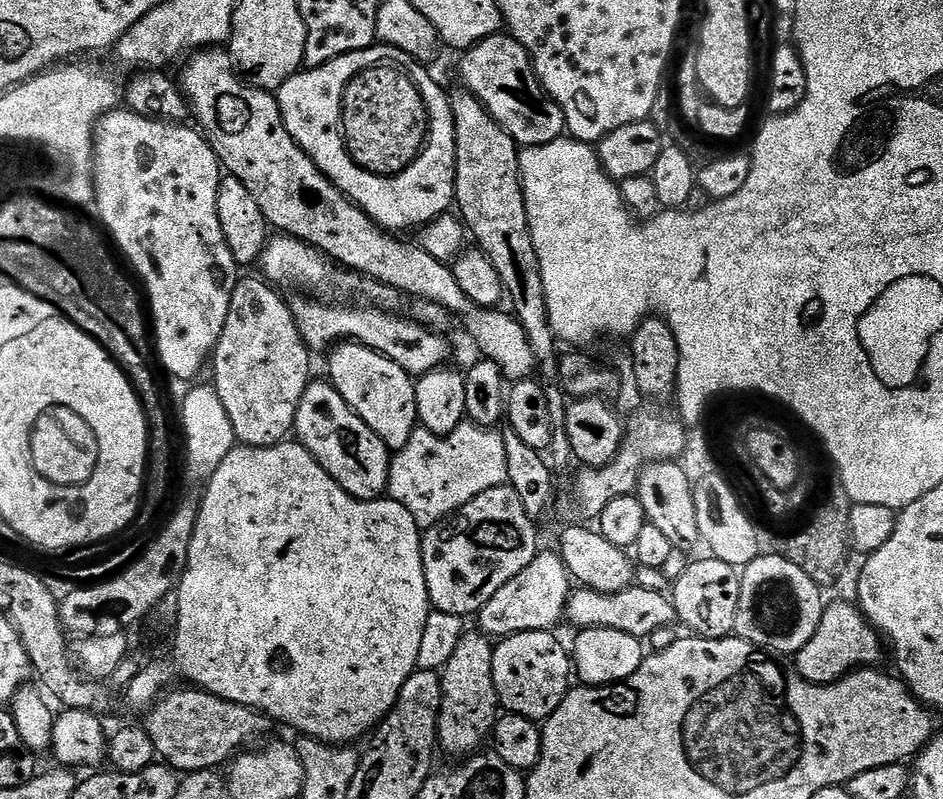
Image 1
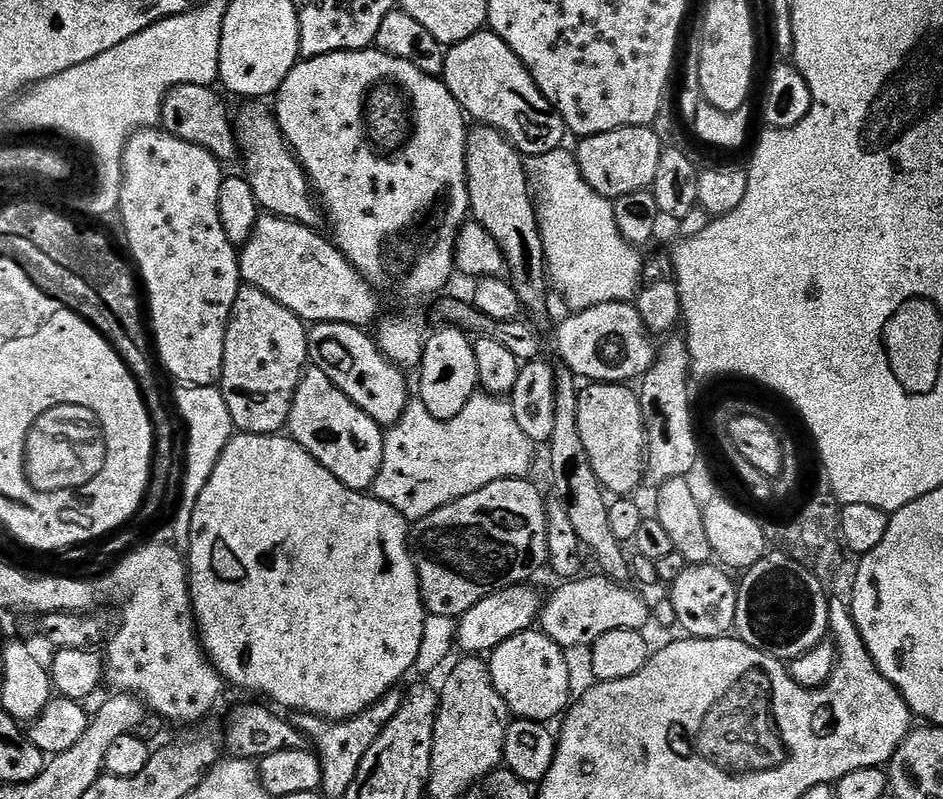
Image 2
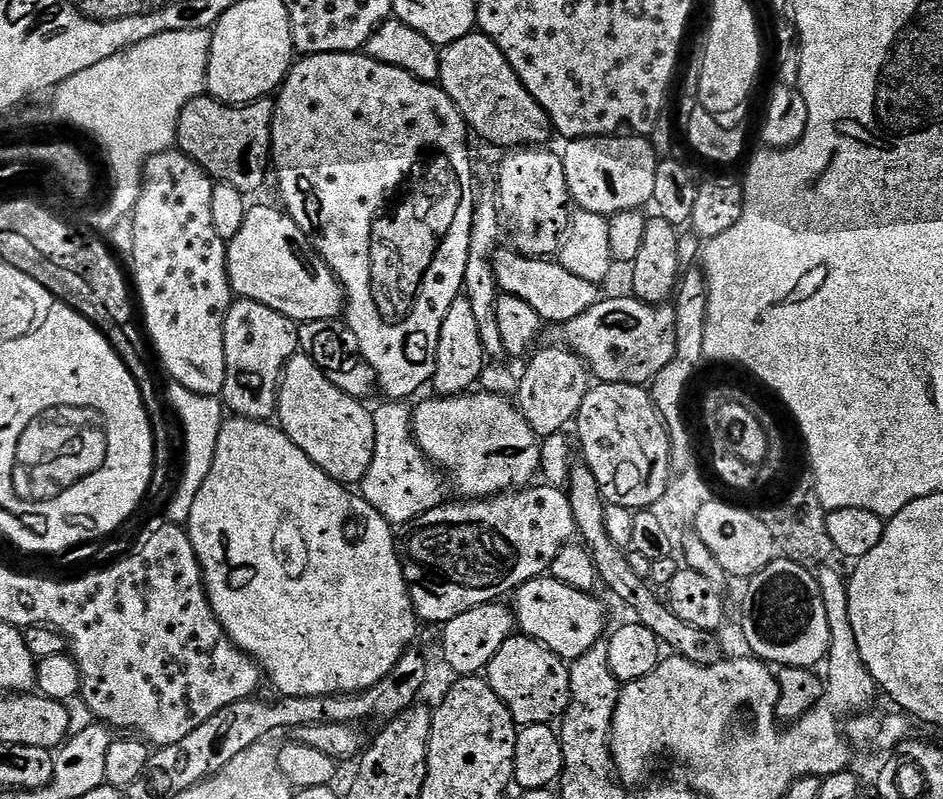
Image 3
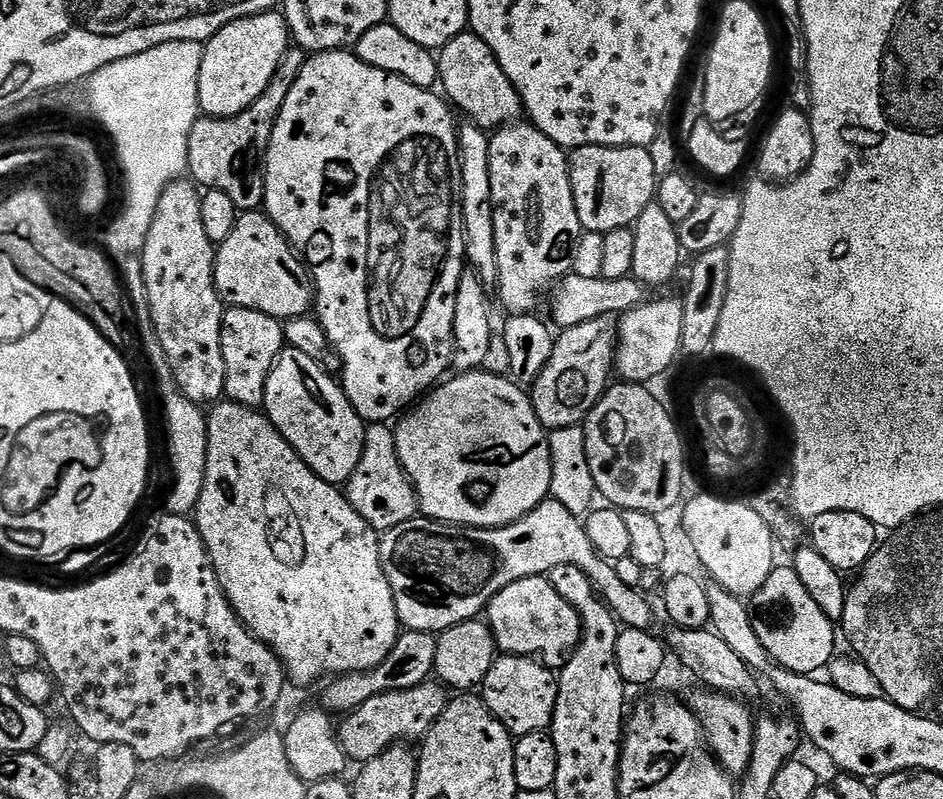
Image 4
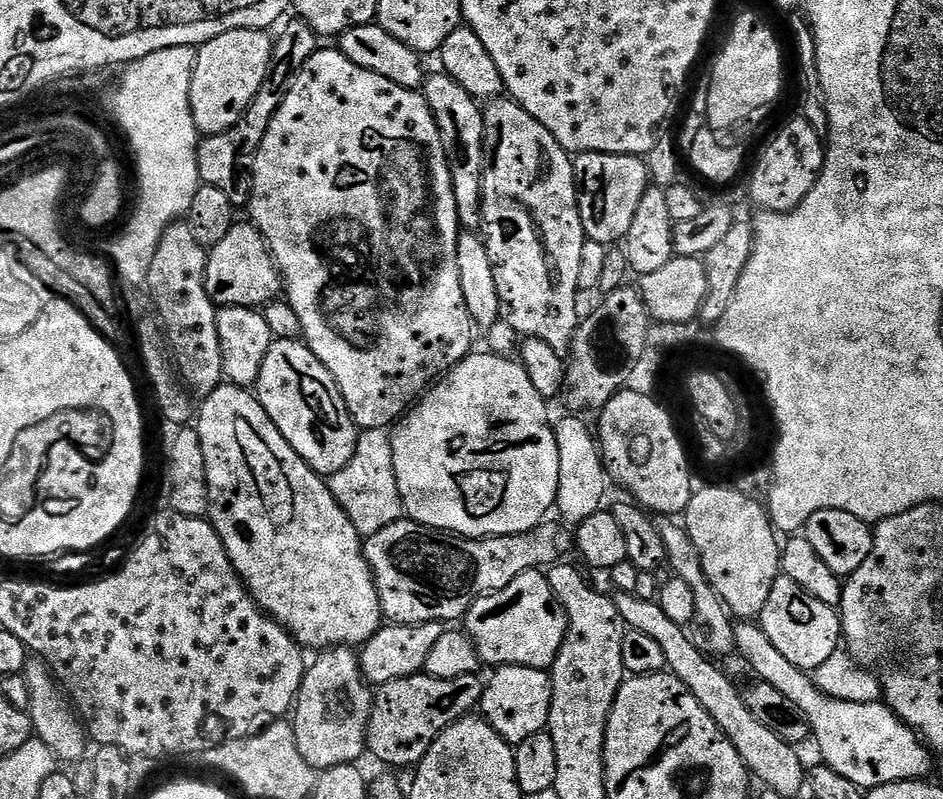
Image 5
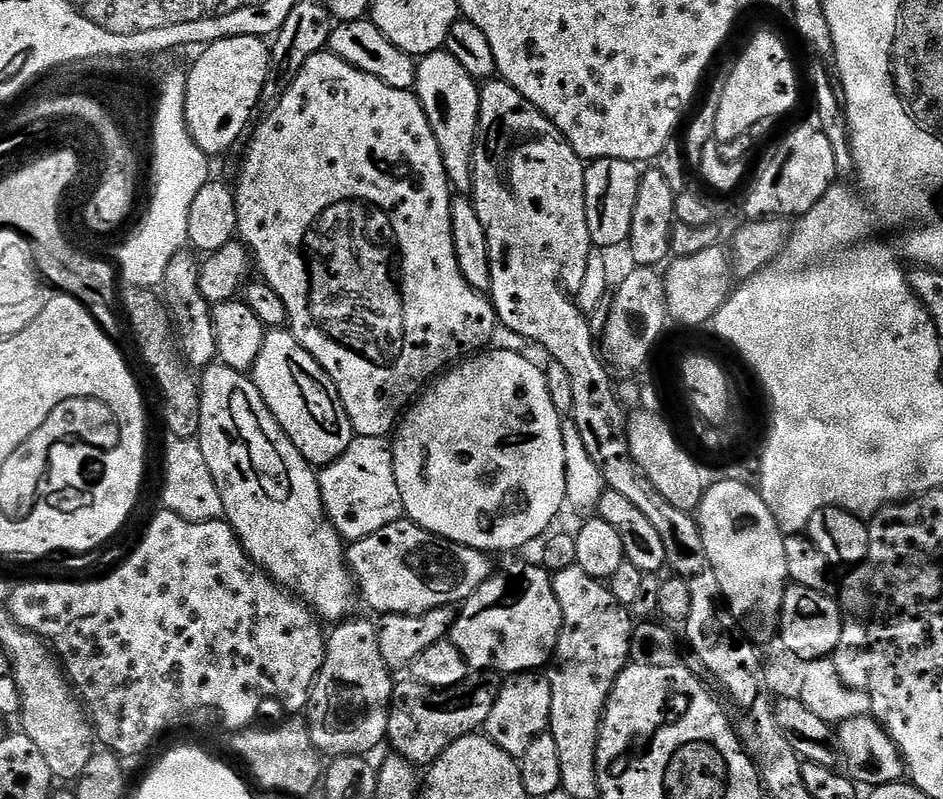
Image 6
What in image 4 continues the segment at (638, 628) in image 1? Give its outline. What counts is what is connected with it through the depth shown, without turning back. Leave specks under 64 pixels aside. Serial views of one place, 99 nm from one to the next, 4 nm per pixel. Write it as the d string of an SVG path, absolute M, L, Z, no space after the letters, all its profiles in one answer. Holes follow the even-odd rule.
M547 576L522 578L506 586L488 603L486 623L501 653L530 656L553 670L564 667L564 661L580 640L580 619L574 606L554 590Z

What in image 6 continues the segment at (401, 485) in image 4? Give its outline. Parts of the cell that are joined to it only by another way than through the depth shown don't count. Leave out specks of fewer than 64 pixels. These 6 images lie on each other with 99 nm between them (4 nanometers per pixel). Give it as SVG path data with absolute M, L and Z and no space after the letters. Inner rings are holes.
M356 436L334 462L319 469L324 512L345 541L361 540L404 516L398 478L394 478L392 445L383 436Z

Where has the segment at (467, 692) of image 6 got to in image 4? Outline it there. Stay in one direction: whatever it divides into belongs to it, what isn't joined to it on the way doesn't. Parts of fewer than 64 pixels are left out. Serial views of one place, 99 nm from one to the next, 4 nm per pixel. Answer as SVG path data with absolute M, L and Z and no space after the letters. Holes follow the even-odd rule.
M439 682L419 684L410 690L398 690L378 694L370 698L362 706L358 706L352 712L339 721L338 735L340 745L349 761L363 766L368 761L378 758L388 748L397 747L401 742L419 741L427 736L428 731L434 726L434 722L442 714L444 707L448 705L450 692L445 685Z

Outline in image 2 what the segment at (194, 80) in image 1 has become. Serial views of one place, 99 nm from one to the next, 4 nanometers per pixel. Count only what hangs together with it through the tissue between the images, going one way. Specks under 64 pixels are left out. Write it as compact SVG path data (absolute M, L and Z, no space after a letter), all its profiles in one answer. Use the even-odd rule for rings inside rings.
M248 102L240 113L234 116L234 131L239 151L244 156L243 175L248 181L257 205L265 213L281 216L283 220L295 220L298 224L315 225L318 208L310 195L310 182L300 167L285 138L280 133L276 117L263 108L263 103Z

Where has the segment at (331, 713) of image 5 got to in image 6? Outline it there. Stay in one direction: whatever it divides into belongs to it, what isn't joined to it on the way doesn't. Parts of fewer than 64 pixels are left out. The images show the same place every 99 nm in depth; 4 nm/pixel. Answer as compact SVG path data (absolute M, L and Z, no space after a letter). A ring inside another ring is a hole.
M348 618L337 623L336 628L327 633L324 646L324 665L312 684L312 696L306 709L306 723L312 745L317 752L328 758L338 756L364 756L372 752L388 735L388 714L392 706L393 673L384 665L378 650L376 626L370 619Z

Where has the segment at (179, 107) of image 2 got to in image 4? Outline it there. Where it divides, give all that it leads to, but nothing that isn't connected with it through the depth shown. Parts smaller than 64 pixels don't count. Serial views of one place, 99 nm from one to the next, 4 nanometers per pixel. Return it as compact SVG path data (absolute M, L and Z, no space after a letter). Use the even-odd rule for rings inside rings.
M289 47L282 62L278 62L278 70L274 70L274 78L270 78L270 86L266 86L264 93L245 112L237 116L201 115L194 122L187 144L188 172L201 189L222 190L240 212L254 212L263 205L263 163L268 155L268 143L305 59L303 48Z

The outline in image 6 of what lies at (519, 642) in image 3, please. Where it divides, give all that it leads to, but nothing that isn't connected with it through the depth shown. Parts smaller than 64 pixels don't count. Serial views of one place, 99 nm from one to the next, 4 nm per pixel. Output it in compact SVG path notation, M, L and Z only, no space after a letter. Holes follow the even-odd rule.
M518 672L509 675L501 683L500 693L494 702L494 710L490 710L490 718L486 718L482 729L494 746L498 746L511 756L519 758L526 754L530 742L538 738L550 728L550 706L552 691L547 675L535 672Z

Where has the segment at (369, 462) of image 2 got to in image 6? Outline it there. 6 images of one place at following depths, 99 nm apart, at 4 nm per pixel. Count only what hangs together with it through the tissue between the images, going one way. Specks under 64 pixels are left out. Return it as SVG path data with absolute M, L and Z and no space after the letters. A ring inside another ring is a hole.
M288 330L265 331L256 365L250 373L272 416L290 442L309 464L323 466L334 462L354 439L352 423L340 401L338 390L322 366L292 337Z

